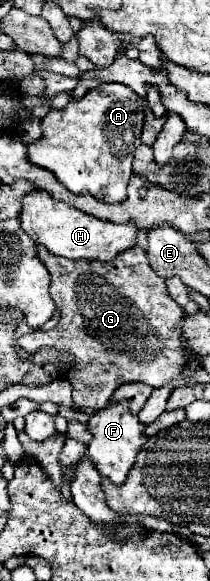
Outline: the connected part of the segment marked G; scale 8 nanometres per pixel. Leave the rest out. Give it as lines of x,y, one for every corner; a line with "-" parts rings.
37,246
37,254
51,274
51,298
61,312
61,320
47,332
33,330
21,336
17,344
27,352
37,352
41,346
73,352
75,364
69,368
67,380
73,384
73,402
77,408
105,408
111,394
127,382
145,382
151,388
163,388
165,384
177,386
177,380
181,380
181,374
189,364
189,350
183,346
181,330
177,328
185,310
165,292
165,280
151,270
143,248
133,246
109,262
67,260
53,256
43,246

